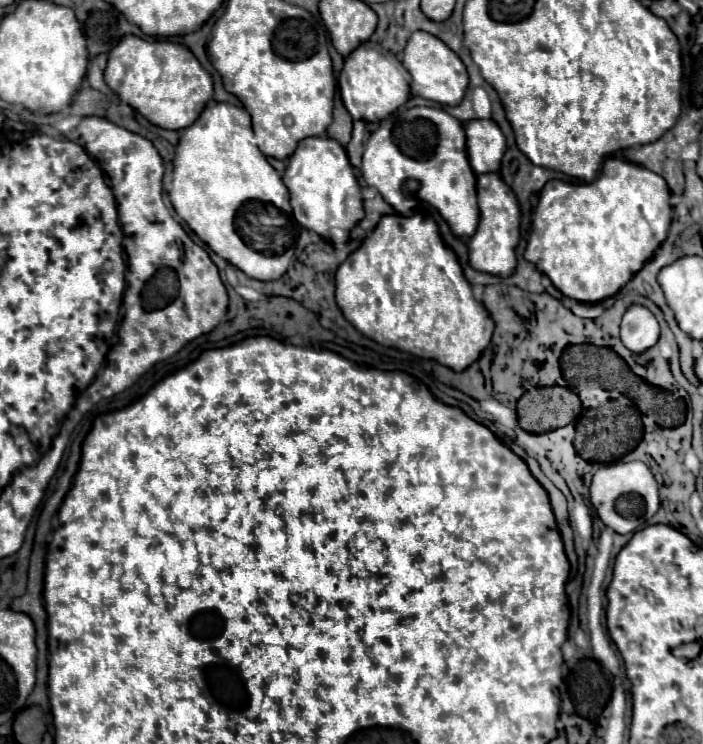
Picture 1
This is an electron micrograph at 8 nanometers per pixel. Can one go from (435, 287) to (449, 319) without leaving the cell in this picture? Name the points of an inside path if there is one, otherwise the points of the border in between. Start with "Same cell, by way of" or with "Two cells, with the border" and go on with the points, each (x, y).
Same cell, by way of (432, 297)

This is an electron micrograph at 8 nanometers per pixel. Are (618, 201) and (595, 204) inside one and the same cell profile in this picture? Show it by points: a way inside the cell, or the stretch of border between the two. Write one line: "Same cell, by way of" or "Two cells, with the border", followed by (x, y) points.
Same cell, by way of (614, 202)

